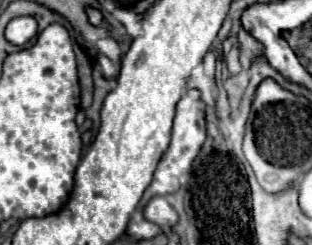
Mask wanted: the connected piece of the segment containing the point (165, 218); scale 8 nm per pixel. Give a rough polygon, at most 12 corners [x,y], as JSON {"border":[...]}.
{"border":[[164,196],[146,202],[142,214],[158,226],[172,226],[178,214]]}

